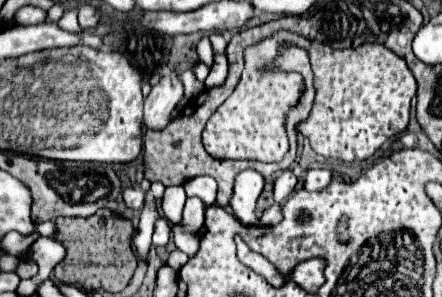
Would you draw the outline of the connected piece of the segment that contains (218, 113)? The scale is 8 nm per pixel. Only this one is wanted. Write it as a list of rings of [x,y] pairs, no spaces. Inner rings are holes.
[[[257,44],[249,46],[243,52],[245,70],[235,92],[219,110],[215,110],[203,130],[203,144],[205,150],[211,152],[211,156],[279,162],[287,154],[289,142],[285,134],[285,114],[297,102],[299,92],[303,90],[303,80],[293,72],[259,72],[265,62],[275,58],[275,54],[269,58],[267,54],[269,52]]]

